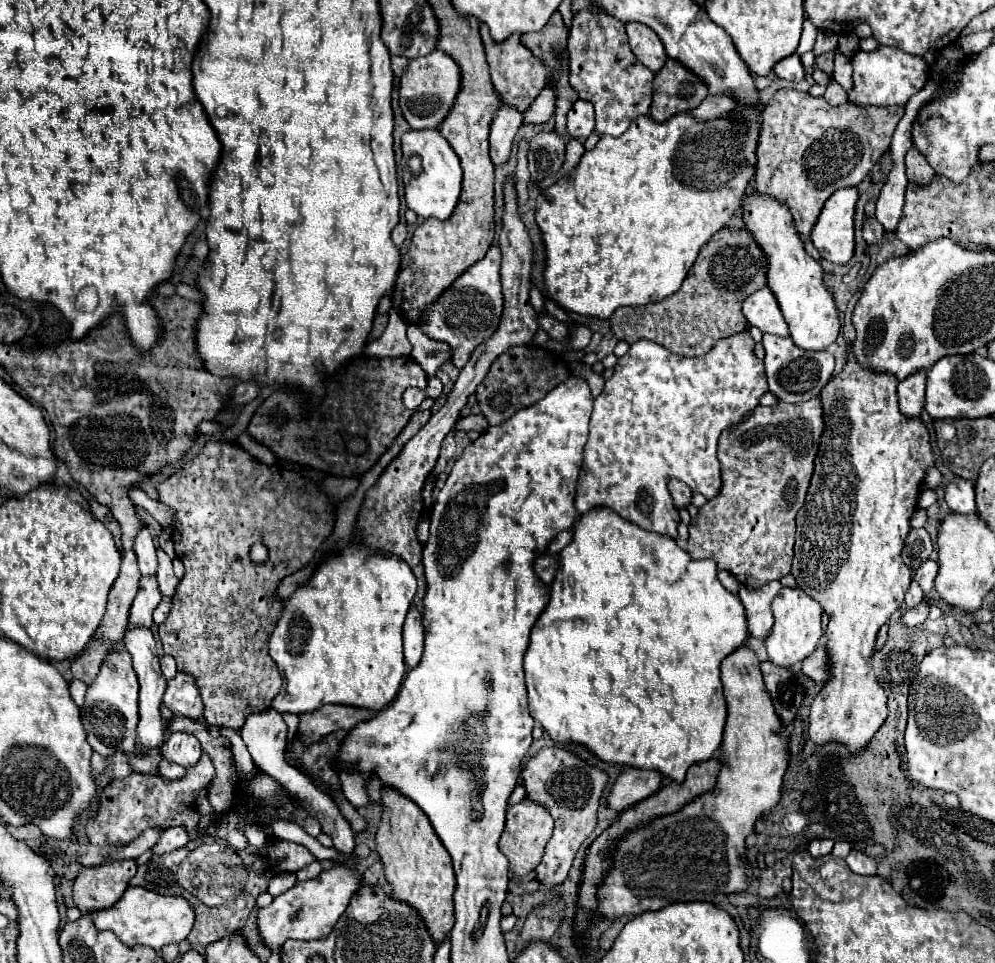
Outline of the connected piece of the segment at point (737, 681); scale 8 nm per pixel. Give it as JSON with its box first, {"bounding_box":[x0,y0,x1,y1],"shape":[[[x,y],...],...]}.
{"bounding_box":[599,646,789,918],"shape":[[[749,646],[737,648],[721,662],[721,682],[727,700],[727,722],[719,752],[723,768],[717,778],[717,788],[695,798],[681,812],[663,816],[649,826],[627,834],[627,838],[615,850],[613,870],[599,886],[599,916],[617,918],[623,914],[639,914],[643,910],[659,910],[669,902],[711,902],[719,894],[743,892],[749,886],[745,838],[753,832],[755,820],[779,802],[781,780],[789,762],[789,746],[781,740],[783,726],[763,686],[759,660]]]}

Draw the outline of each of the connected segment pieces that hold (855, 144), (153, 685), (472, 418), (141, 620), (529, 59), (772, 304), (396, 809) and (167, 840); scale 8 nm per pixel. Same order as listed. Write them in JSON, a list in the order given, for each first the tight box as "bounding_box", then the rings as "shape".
[{"bounding_box":[753,90,903,238],"shape":[[[779,90],[763,110],[763,130],[759,136],[759,150],[757,150],[757,174],[753,188],[757,194],[767,194],[781,204],[785,204],[793,216],[795,230],[809,238],[811,228],[815,226],[825,200],[837,190],[845,186],[857,186],[869,170],[877,164],[883,152],[889,150],[891,136],[897,128],[897,122],[903,116],[903,108],[863,108],[853,104],[831,106],[823,98],[811,98],[799,90]]]},{"bounding_box":[127,630,167,756],"shape":[[[135,630],[135,634],[127,634],[127,652],[133,656],[133,668],[139,678],[139,726],[137,726],[137,746],[147,756],[151,750],[161,750],[161,746],[167,742],[165,736],[165,722],[161,718],[161,698],[167,686],[165,676],[159,668],[159,658],[155,652],[155,640],[151,630]]]},{"bounding_box":[455,414,489,432],"shape":[[[469,414],[467,418],[461,418],[459,422],[457,422],[457,426],[455,426],[455,430],[479,430],[479,432],[485,432],[489,428],[489,424],[487,424],[487,418],[483,416],[483,414]]]},{"bounding_box":[127,578,161,630],"shape":[[[141,578],[139,582],[139,592],[131,604],[131,610],[129,610],[129,626],[127,630],[131,628],[151,628],[153,626],[153,610],[157,608],[157,604],[161,602],[161,592],[159,592],[159,586],[157,586],[157,580],[155,578]]]},{"bounding_box":[481,24,549,112],"shape":[[[481,24],[481,38],[483,38],[483,46],[485,46],[485,54],[487,54],[487,64],[491,70],[491,82],[495,86],[495,92],[511,106],[515,106],[517,110],[525,112],[527,106],[539,96],[539,92],[543,90],[543,86],[549,80],[549,68],[525,46],[521,44],[519,34],[511,34],[507,40],[503,42],[495,42],[487,30],[485,24]]]},{"bounding_box":[743,286,789,336],"shape":[[[769,286],[757,290],[743,302],[743,314],[747,322],[751,326],[757,326],[761,332],[769,332],[775,336],[789,336],[787,322],[783,322],[777,298]]]},{"bounding_box":[375,786,455,942],"shape":[[[383,786],[381,806],[383,816],[375,836],[375,848],[385,866],[387,882],[393,886],[391,894],[395,896],[395,900],[405,900],[415,906],[417,912],[423,914],[433,940],[441,942],[453,928],[455,874],[451,856],[439,842],[439,836],[435,834],[427,814],[423,814],[423,810],[413,800],[391,786]]]},{"bounding_box":[153,826,189,856],"shape":[[[183,826],[167,828],[167,830],[163,830],[159,842],[153,846],[153,854],[159,856],[159,854],[171,852],[175,848],[183,848],[187,842],[189,842],[189,832]]]}]

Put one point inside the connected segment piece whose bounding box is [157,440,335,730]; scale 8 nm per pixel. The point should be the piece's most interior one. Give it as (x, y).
(224, 609)

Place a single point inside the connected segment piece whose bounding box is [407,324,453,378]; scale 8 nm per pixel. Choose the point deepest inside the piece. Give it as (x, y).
(430, 354)

